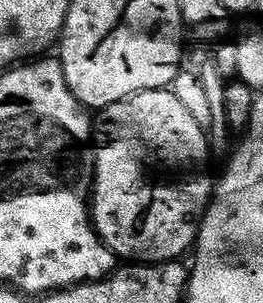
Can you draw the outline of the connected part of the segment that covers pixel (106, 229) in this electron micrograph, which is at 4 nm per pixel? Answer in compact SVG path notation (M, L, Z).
M170 87L158 88L157 90L141 90L134 92L132 96L127 96L123 100L118 100L110 104L108 108L102 109L97 116L97 132L103 135L103 141L94 145L95 149L95 178L89 197L89 207L91 209L91 222L95 225L95 233L111 247L116 257L127 262L146 262L157 264L164 260L173 260L182 257L182 252L192 247L195 242L195 235L199 233L199 220L203 216L203 211L207 209L207 201L211 199L213 191L213 176L207 173L207 158L209 159L208 133L201 126L197 126L197 121L185 110L185 105L179 101Z

